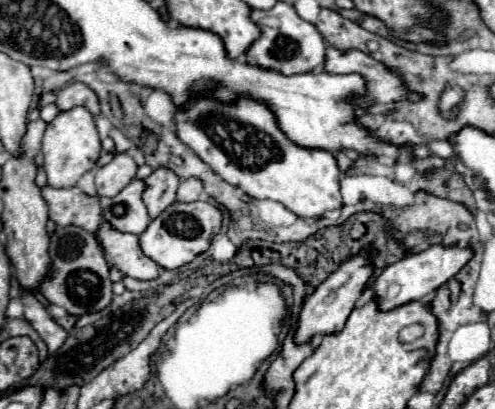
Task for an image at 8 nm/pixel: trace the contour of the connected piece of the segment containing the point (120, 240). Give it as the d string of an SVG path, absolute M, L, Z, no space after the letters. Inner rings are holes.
M103 221L99 227L99 241L105 249L107 261L115 265L123 275L139 281L151 281L159 277L161 267L141 251L137 235L119 233L111 229L107 221Z

